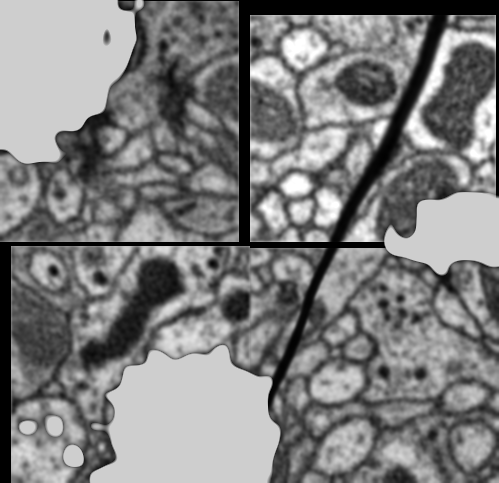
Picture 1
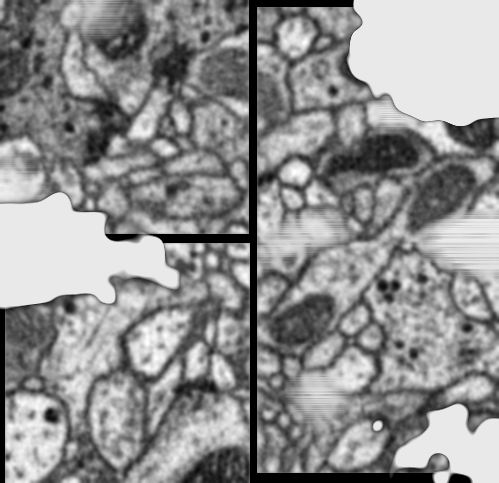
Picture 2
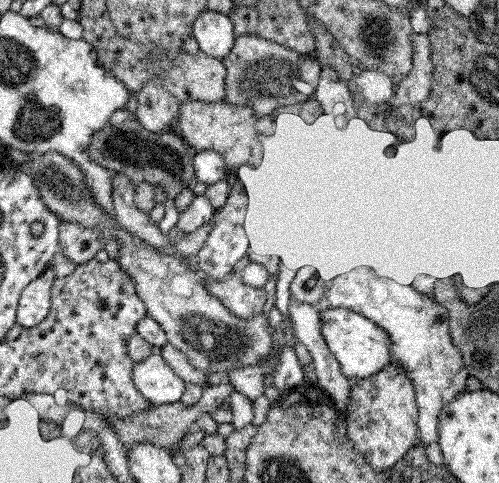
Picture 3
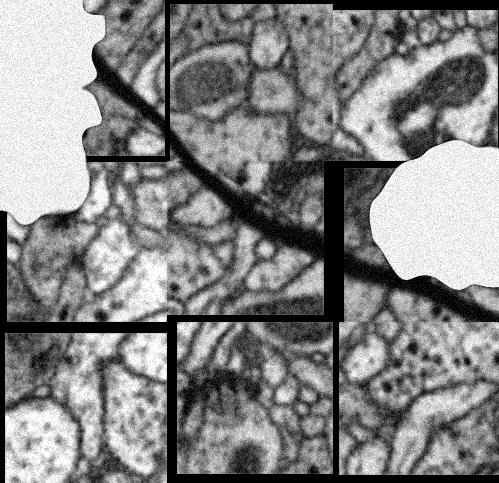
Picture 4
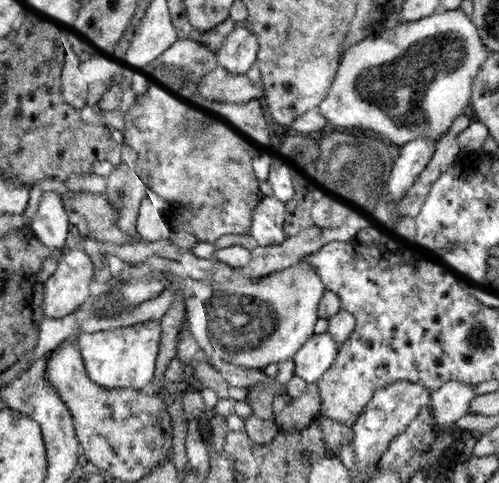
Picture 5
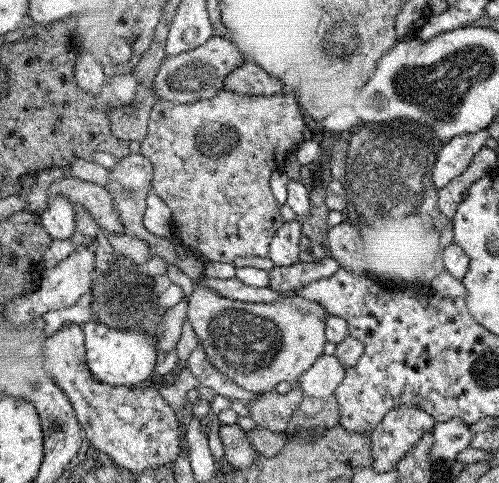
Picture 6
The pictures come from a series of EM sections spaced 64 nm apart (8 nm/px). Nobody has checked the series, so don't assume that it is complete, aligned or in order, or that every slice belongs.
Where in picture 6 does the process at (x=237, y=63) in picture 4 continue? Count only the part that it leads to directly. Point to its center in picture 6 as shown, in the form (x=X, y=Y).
(x=200, y=75)

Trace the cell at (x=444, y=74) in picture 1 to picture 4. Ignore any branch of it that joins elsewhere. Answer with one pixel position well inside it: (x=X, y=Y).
(x=427, y=114)

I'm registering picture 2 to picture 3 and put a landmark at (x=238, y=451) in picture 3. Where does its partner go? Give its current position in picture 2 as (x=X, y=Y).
(x=267, y=440)

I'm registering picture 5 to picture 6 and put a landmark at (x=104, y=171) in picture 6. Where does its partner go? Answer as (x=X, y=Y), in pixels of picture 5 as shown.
(x=94, y=179)

